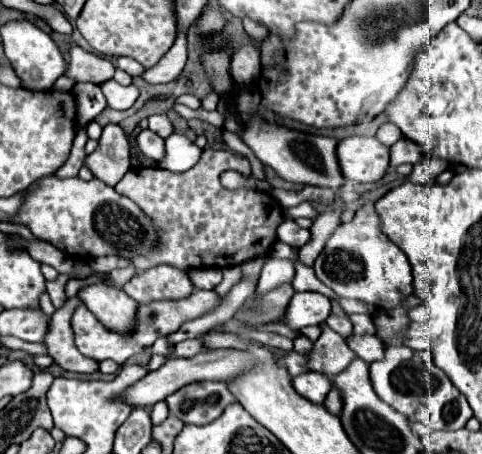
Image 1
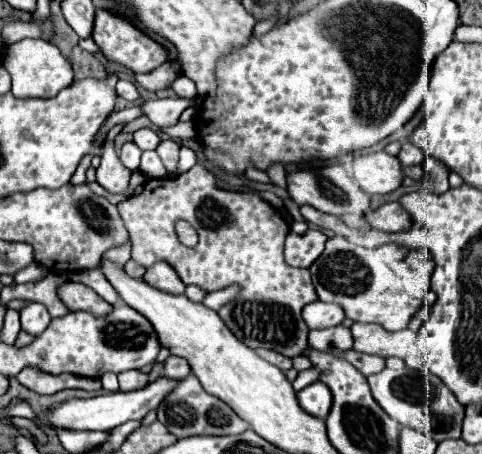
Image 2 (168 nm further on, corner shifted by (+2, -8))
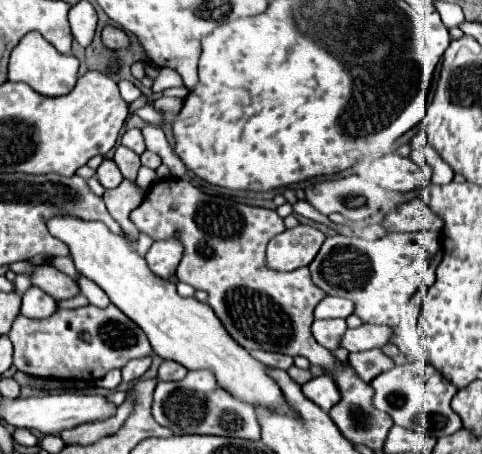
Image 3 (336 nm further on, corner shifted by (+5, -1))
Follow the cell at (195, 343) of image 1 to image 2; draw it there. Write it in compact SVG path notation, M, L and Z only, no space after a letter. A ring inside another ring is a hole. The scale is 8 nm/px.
M169 356L165 360L165 376L173 378L173 380L183 380L191 374L191 366L187 364L187 360L179 358L179 356Z

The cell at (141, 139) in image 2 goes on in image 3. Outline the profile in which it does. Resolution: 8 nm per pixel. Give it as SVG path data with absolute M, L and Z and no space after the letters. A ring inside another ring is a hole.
M128 129L128 131L122 135L120 143L122 143L124 147L132 149L136 155L142 155L142 151L146 149L146 147L144 147L144 139L142 139L140 129Z

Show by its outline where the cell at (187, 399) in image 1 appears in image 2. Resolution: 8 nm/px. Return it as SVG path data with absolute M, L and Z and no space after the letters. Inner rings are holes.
M187 376L179 382L179 386L161 402L157 408L157 420L167 426L177 438L197 436L197 434L211 434L211 436L225 436L225 434L239 434L249 428L245 420L241 420L223 400L207 394L195 376Z

